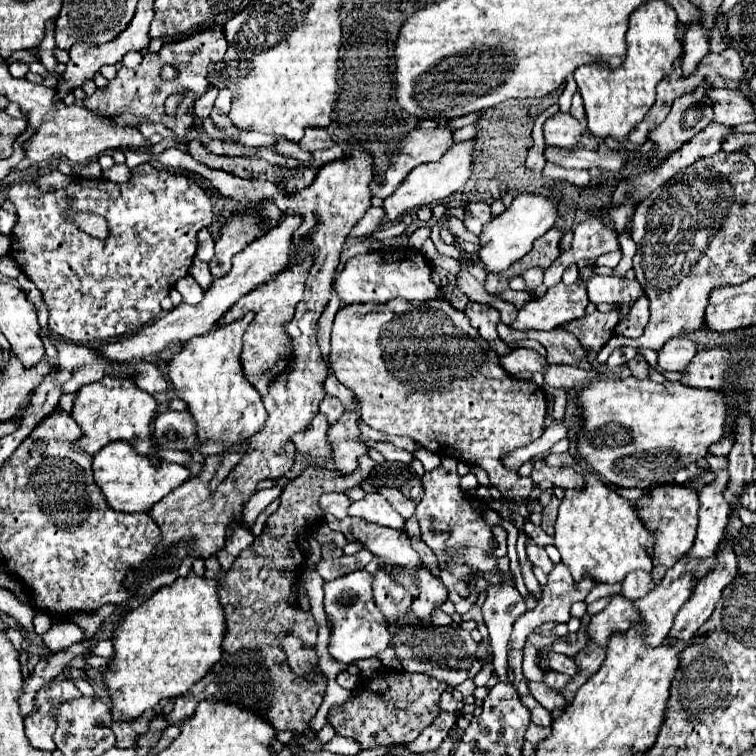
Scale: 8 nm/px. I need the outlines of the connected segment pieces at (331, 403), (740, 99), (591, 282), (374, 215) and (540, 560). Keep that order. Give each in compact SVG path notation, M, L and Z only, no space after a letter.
M327 396L319 405L319 412L327 416L329 426L331 426L331 424L335 424L335 420L339 420L339 416L343 416L343 406L341 406L341 402L337 398Z
M711 90L709 100L715 110L715 124L737 126L755 120L753 104L739 90Z
M593 276L587 280L587 296L589 302L601 304L601 302L623 302L631 304L639 296L643 296L643 290L637 280L623 280L623 278L611 278L611 276Z
M370 207L363 218L351 230L349 237L367 237L373 234L381 224L384 216L383 209Z
M527 540L527 556L529 556L531 564L537 566L537 568L541 568L543 572L551 572L551 568L555 566L555 564L549 560L547 552L545 552L541 546L537 546L533 540Z

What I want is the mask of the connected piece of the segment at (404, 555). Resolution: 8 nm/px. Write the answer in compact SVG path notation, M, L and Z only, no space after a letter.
M327 514L325 520L327 520L327 526L329 526L333 532L341 532L347 540L357 540L357 542L361 542L371 554L375 554L377 558L381 558L383 566L389 568L387 572L391 574L391 578L393 578L395 582L403 584L413 596L417 594L417 586L415 586L417 578L415 578L415 574L417 574L417 570L419 570L419 566L421 566L421 560L419 560L419 554L415 554L415 550L411 548L411 538L409 538L405 532L393 530L393 528L385 528L385 526L377 526L377 524L365 522L363 518L351 518L351 516L347 516L347 518L343 518L343 520L337 520L335 516Z

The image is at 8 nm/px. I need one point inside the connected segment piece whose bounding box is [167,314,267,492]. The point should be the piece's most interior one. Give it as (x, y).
(207, 375)

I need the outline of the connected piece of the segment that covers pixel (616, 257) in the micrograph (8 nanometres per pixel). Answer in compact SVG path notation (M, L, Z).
M617 249L614 252L603 254L596 259L596 265L615 268L621 260L621 250Z

